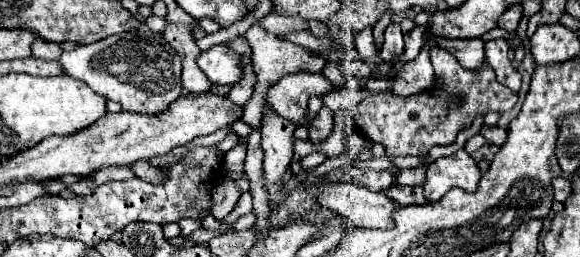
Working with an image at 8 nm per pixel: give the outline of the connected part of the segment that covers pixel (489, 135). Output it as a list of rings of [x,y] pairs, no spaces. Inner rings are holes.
[[[483,127],[481,129],[481,135],[485,137],[485,139],[489,139],[493,145],[497,145],[497,147],[503,147],[503,143],[507,141],[507,129],[503,129],[503,127]]]

